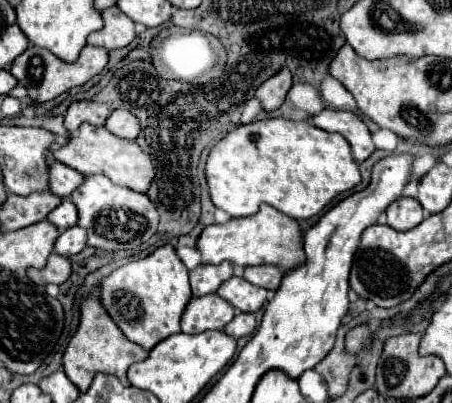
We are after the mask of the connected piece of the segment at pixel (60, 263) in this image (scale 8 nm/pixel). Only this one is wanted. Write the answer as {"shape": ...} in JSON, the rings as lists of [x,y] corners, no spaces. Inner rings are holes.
{"shape":[[[52,253],[46,267],[44,269],[30,269],[28,271],[28,277],[34,281],[34,283],[40,283],[40,285],[48,285],[48,283],[56,283],[56,285],[62,285],[68,277],[70,277],[70,261]]]}

